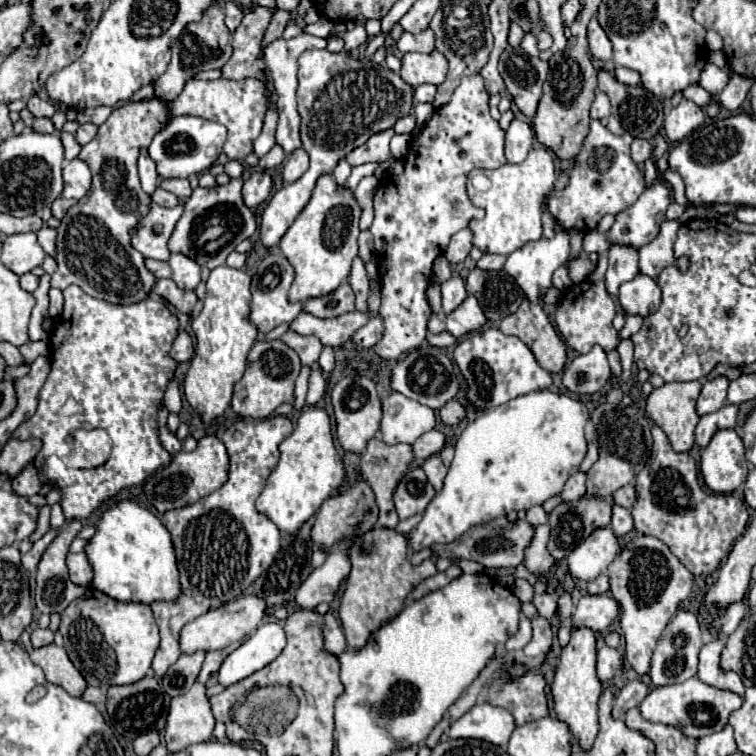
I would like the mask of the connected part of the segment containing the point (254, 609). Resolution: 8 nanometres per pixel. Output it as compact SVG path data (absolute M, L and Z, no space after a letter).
M256 594L240 596L236 600L230 600L222 604L220 608L212 608L206 614L198 616L194 622L186 624L180 632L180 648L182 652L196 652L196 650L222 650L232 642L238 642L252 634L266 614L266 600Z

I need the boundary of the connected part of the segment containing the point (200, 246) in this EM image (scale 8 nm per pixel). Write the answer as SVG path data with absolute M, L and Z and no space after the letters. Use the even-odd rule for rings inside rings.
M242 176L232 178L226 186L216 188L196 188L184 204L184 214L178 220L174 234L168 242L172 252L182 252L194 258L200 266L216 268L226 262L226 256L256 230L256 218L252 210L242 200Z

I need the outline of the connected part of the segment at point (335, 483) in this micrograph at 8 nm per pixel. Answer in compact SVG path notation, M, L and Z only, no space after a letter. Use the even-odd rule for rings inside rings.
M306 406L294 432L280 444L280 460L256 500L256 510L266 514L282 532L296 532L320 504L344 482L344 466L332 442L332 422L324 408Z

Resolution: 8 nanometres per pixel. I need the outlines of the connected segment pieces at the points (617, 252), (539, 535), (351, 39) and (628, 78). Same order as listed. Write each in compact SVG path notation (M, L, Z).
M612 244L608 250L606 290L610 296L618 294L622 282L628 282L638 274L638 250L626 244Z
M546 524L542 526L536 526L536 534L534 534L534 542L526 548L526 562L524 566L530 570L530 572L548 572L550 566L552 566L552 558L546 550L546 542L548 542L548 534L550 534L550 528Z
M356 24L352 30L338 32L338 34L334 34L334 38L344 40L344 50L346 50L346 52L358 50L358 48L360 48L360 46L362 46L362 44L368 40L366 30L364 30L364 26L362 26L362 24Z
M616 66L614 76L616 76L622 84L626 84L626 86L636 86L636 84L640 84L640 74L638 74L636 70L630 70L630 68L624 68L624 66Z

